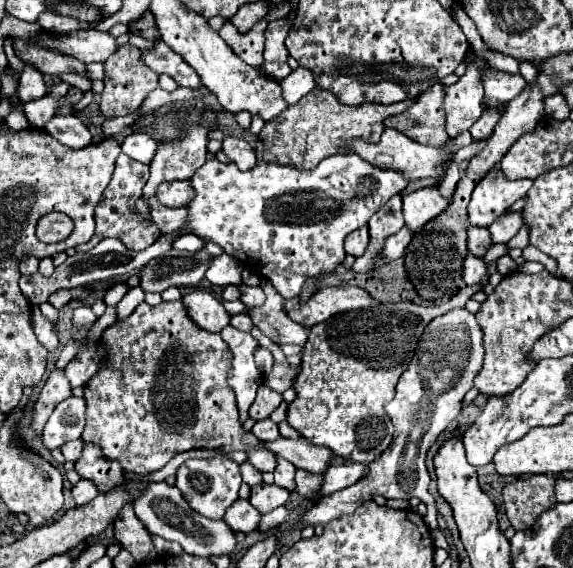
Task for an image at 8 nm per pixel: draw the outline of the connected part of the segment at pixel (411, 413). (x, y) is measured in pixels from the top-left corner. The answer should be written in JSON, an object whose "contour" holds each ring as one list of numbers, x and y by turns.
{"contour":[[452,309,432,319,418,341,408,369,396,385,394,399,386,405,386,413,396,429,390,447,370,463,370,473,364,479,318,501,302,515,298,527,326,527,328,523,354,513,366,499,372,499,372,495,382,495,386,499,422,499,427,506,424,522,430,529,436,529,438,511,434,497,428,493,430,475,426,469,426,453,436,437,458,417,460,403,472,389,472,381,482,367,482,357,482,331,472,313,466,309]]}

